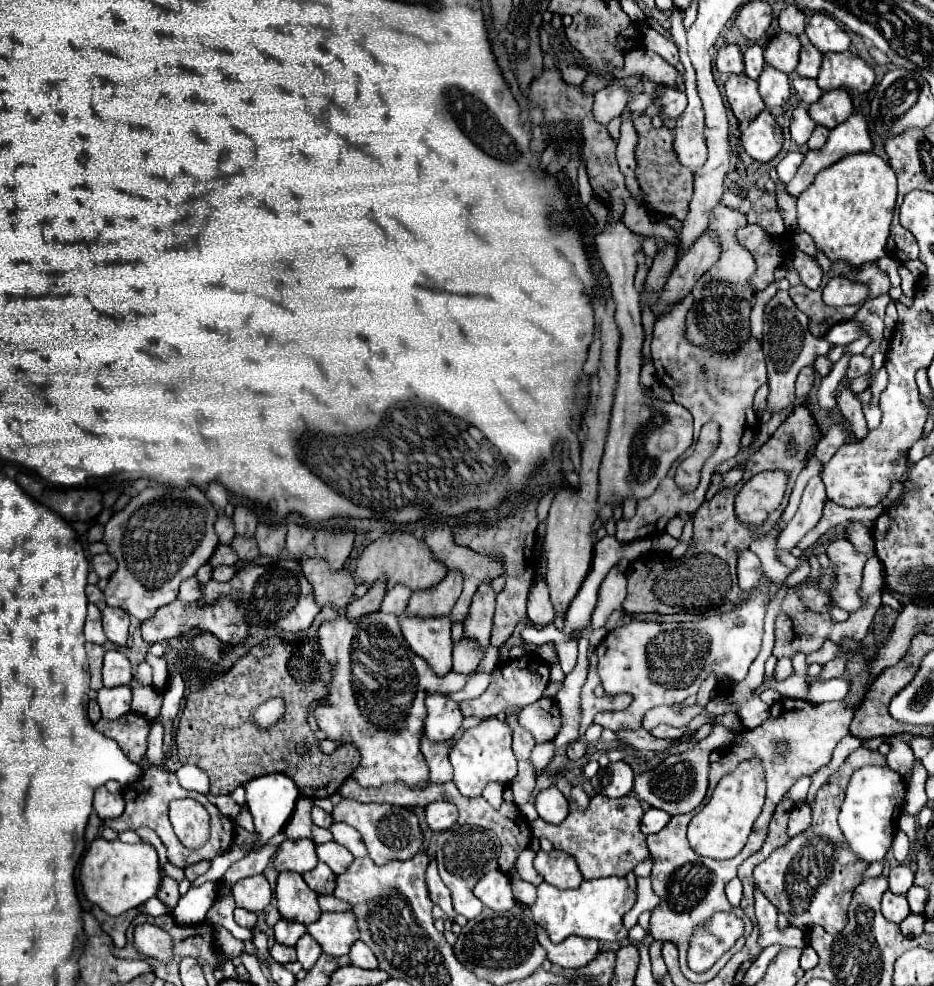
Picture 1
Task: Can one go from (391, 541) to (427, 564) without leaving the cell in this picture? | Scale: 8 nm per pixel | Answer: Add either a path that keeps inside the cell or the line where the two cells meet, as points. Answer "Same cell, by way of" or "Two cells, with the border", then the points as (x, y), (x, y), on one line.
Same cell, by way of (407, 557)

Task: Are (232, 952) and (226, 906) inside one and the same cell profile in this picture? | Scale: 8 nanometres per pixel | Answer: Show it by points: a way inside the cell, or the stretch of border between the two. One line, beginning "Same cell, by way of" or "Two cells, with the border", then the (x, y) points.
Two cells, with the border (215, 927), (223, 926), (224, 928), (227, 928), (233, 935), (235, 935), (237, 939), (241, 938), (244, 941)

